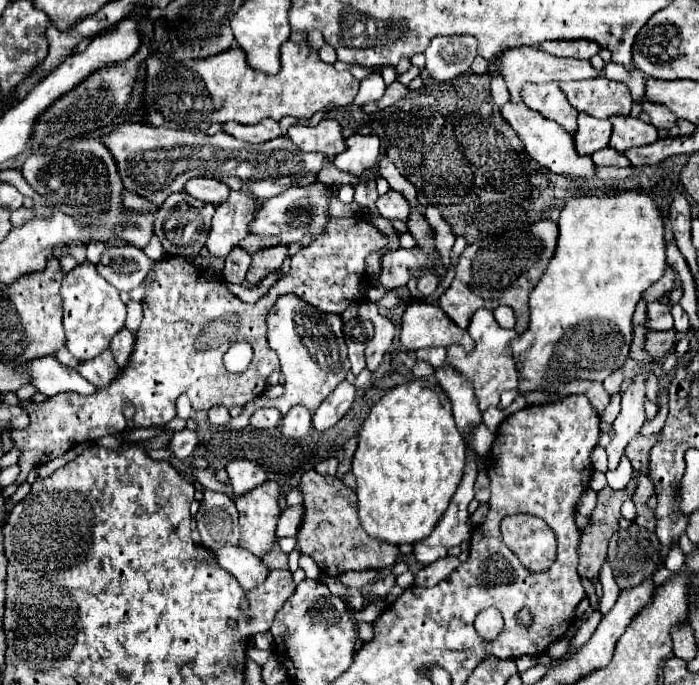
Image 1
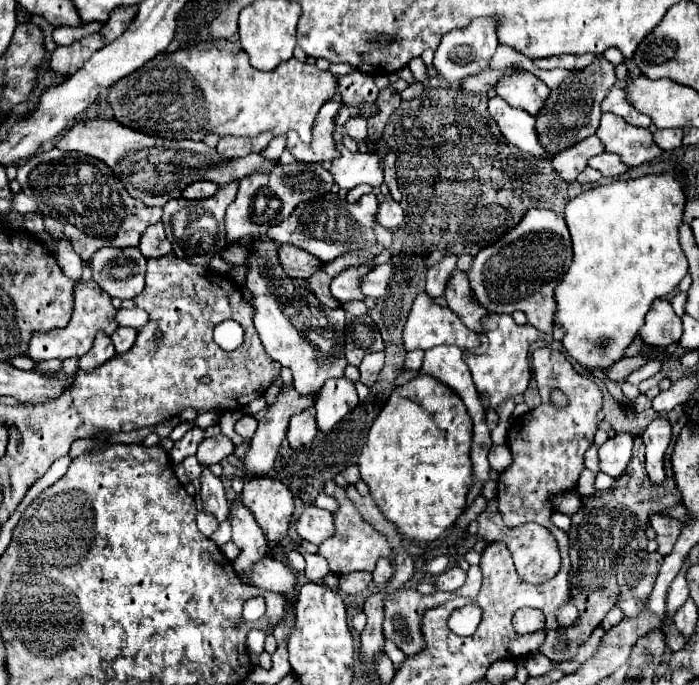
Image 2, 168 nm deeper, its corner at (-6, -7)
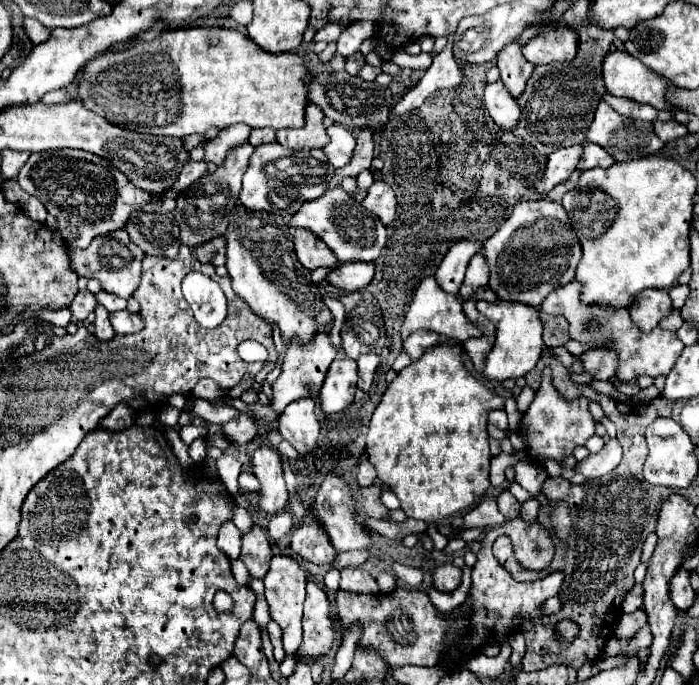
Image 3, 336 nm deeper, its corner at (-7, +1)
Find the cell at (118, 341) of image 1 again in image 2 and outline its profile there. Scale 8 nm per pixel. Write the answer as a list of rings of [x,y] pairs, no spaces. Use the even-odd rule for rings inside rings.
[[[118,327],[116,333],[110,337],[112,343],[114,343],[114,347],[116,347],[116,353],[118,353],[118,355],[126,353],[126,351],[134,345],[136,335],[138,335],[138,331],[134,331],[134,329],[130,329],[130,327]]]

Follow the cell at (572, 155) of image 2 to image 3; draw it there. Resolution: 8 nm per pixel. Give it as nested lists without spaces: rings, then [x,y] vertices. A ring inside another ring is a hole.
[[[581,145],[565,147],[565,149],[551,153],[547,159],[547,167],[545,167],[543,177],[539,181],[535,181],[535,185],[533,185],[535,191],[549,193],[555,185],[567,181],[567,177],[575,171],[579,157],[581,157]]]

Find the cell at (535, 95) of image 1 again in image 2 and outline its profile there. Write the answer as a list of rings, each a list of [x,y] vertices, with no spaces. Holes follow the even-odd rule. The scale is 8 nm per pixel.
[[[520,71],[504,77],[500,85],[496,85],[496,93],[512,107],[524,109],[530,115],[538,115],[548,103],[550,89],[532,73]]]

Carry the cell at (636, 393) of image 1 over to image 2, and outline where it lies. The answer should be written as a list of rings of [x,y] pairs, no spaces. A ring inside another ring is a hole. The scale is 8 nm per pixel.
[[[616,433],[610,437],[600,449],[600,469],[612,477],[620,477],[626,471],[626,465],[630,463],[634,447],[634,437],[632,433]]]

